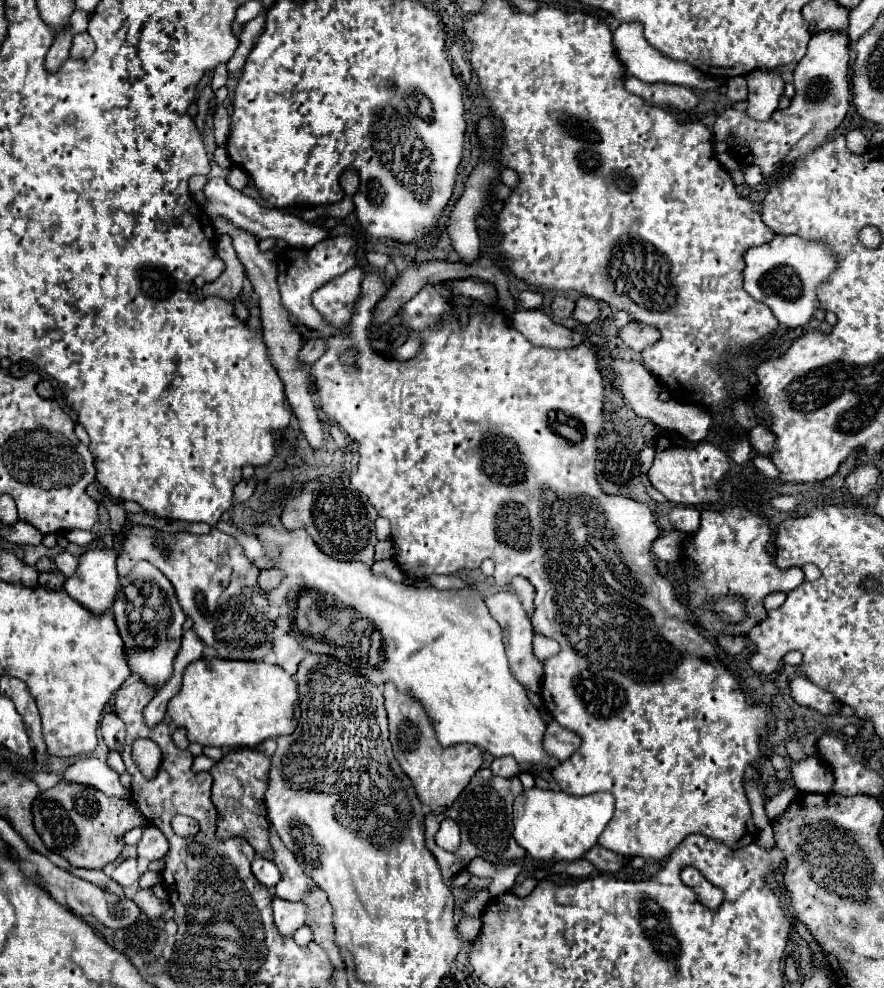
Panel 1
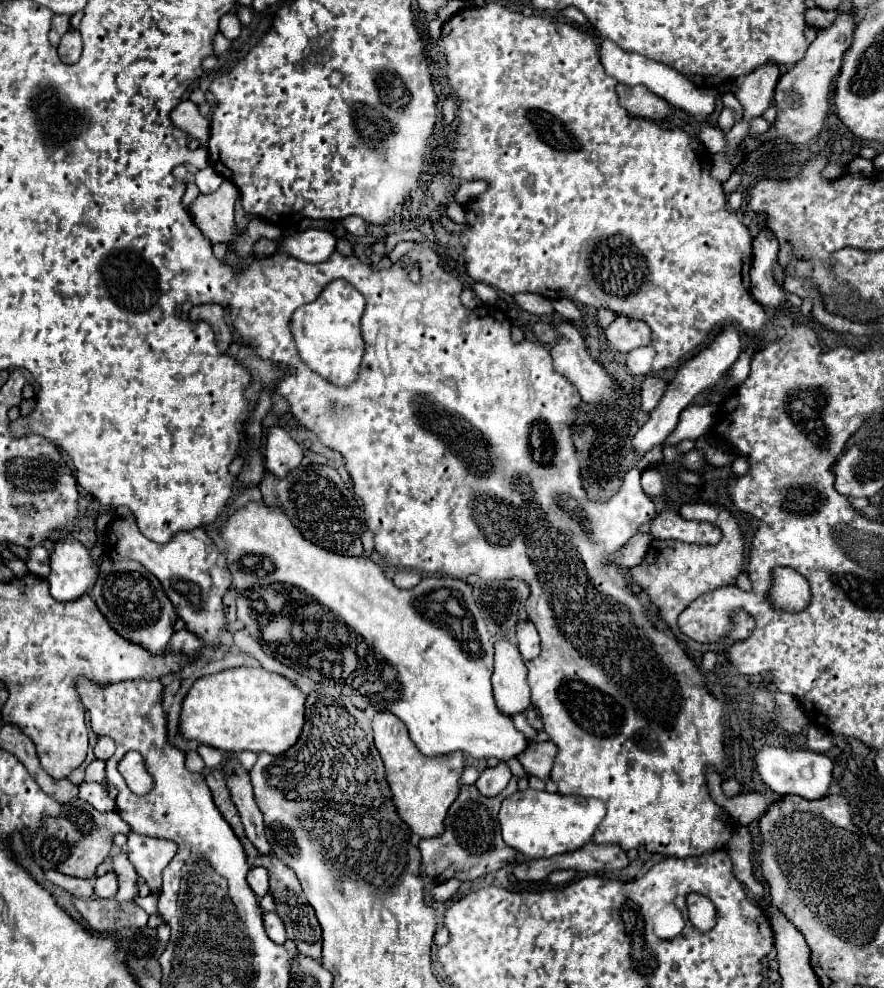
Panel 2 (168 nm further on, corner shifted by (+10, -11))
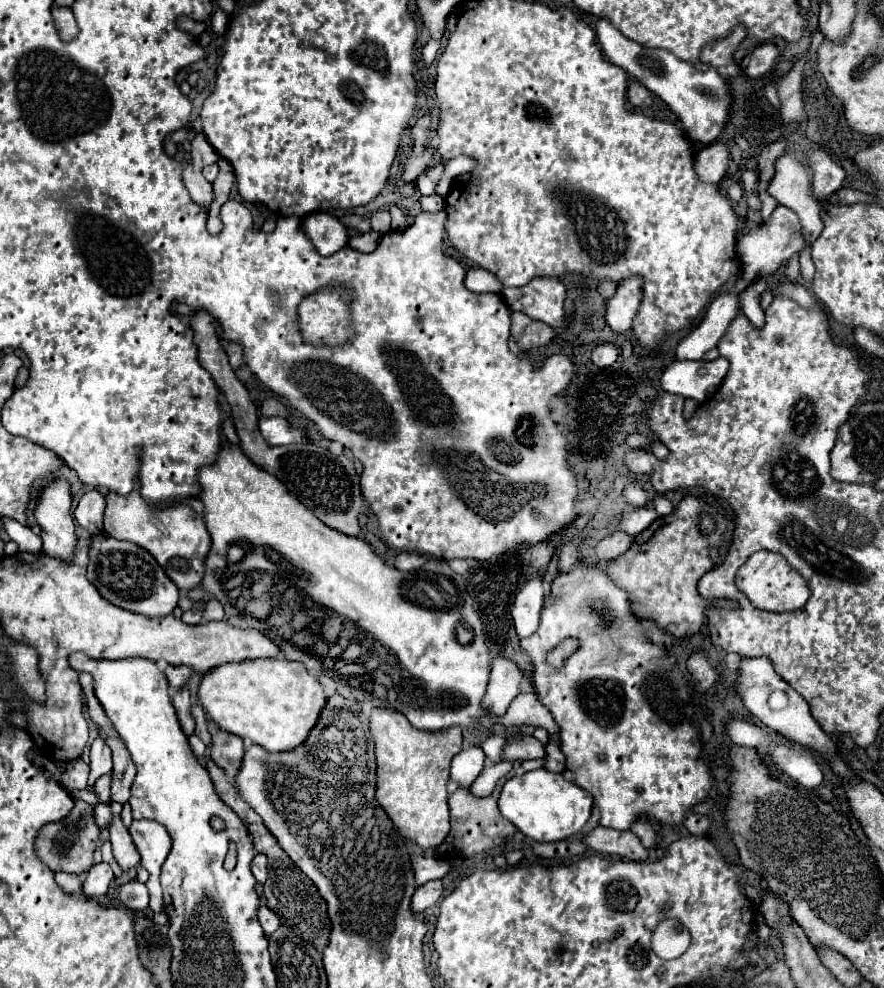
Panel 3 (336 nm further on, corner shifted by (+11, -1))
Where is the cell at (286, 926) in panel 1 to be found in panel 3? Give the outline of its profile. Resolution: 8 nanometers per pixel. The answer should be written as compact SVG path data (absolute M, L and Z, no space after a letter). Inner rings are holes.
M261 905L259 907L259 923L263 927L263 933L271 935L279 927L279 917L267 905Z

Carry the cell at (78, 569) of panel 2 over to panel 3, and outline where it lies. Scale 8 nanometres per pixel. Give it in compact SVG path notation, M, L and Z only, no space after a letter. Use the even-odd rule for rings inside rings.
M55 479L41 489L33 511L41 527L43 553L59 557L63 561L69 561L73 557L77 545L71 503L71 485L65 479Z

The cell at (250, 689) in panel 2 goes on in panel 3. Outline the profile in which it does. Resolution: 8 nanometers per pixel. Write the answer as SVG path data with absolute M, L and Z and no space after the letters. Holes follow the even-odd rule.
M255 659L219 665L219 669L211 669L203 677L199 685L199 699L209 719L213 719L223 731L239 735L241 739L249 737L253 743L259 743L267 751L287 751L299 747L309 737L311 729L317 725L319 713L327 703L327 695L317 677L307 673L303 663L285 659Z

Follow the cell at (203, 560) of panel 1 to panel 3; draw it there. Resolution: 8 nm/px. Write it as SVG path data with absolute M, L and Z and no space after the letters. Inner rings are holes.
M109 491L105 501L107 501L107 509L105 509L103 527L105 527L107 535L111 535L115 539L133 541L139 547L147 549L179 589L189 591L201 583L203 569L205 569L203 561L209 553L211 537L209 537L205 521L199 513L195 513L185 503L151 509L145 505L143 497L137 491L131 491L125 497Z

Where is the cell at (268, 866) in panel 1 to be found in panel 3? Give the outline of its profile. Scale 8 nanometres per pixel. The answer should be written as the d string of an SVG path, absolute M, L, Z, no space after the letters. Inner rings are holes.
M257 855L257 857L253 859L251 869L253 869L255 879L257 879L259 883L265 883L265 879L267 879L267 857L265 857L265 855Z

